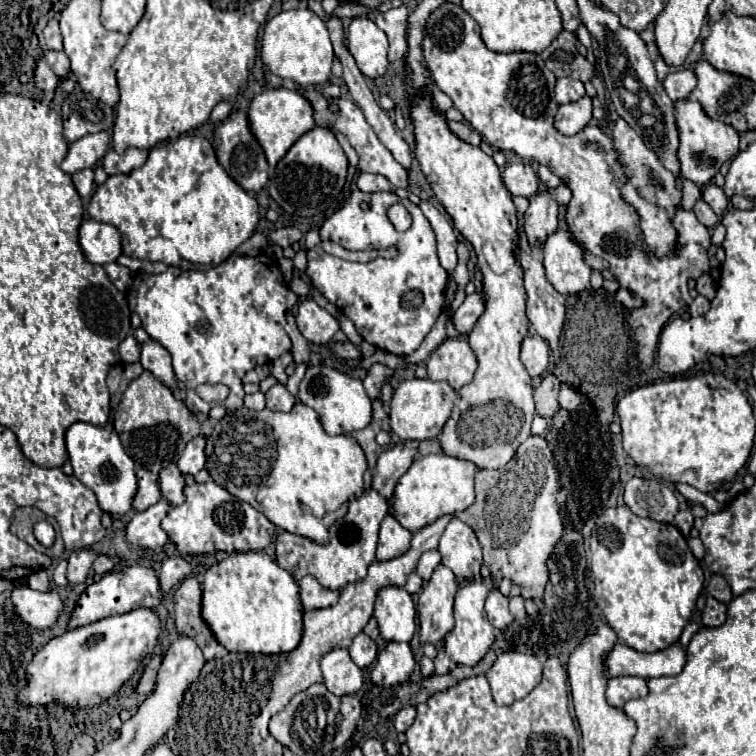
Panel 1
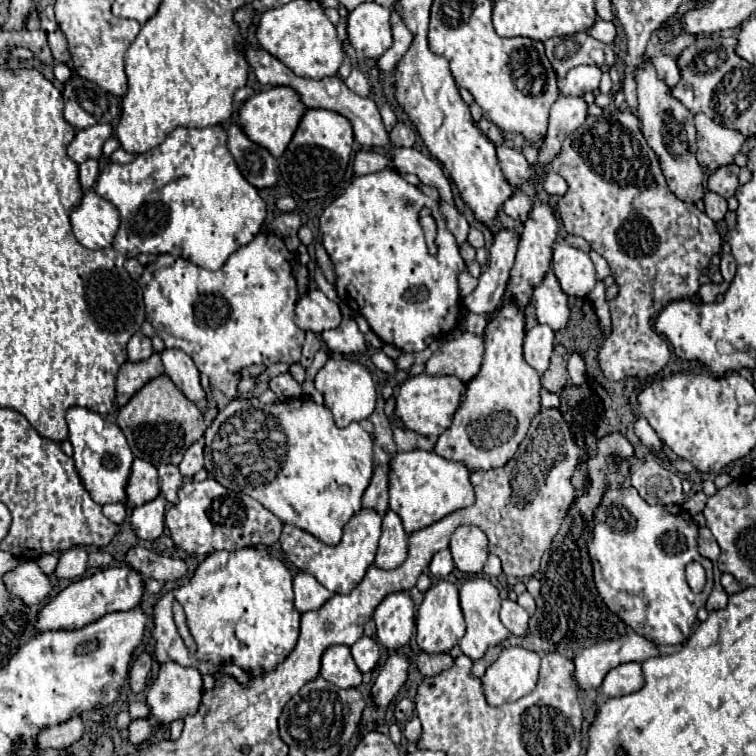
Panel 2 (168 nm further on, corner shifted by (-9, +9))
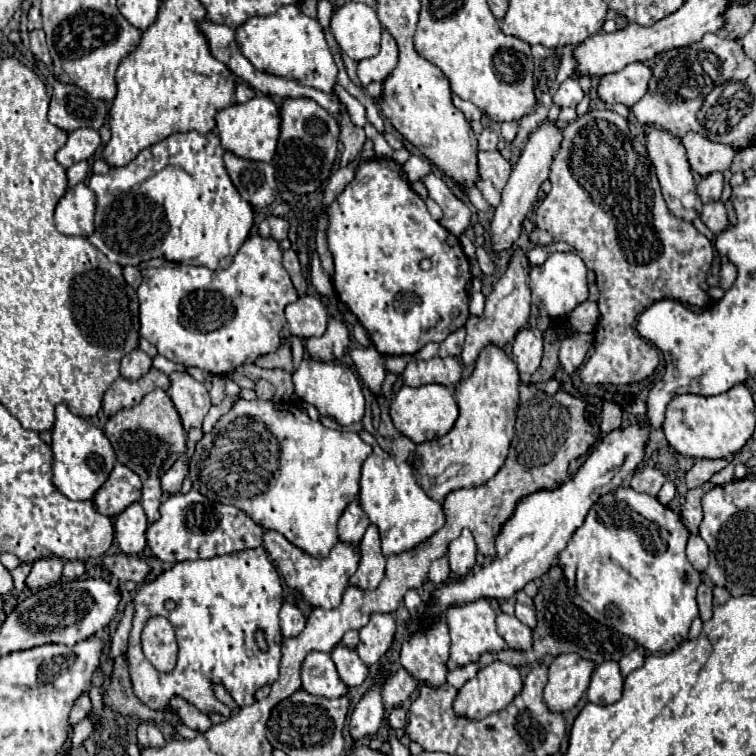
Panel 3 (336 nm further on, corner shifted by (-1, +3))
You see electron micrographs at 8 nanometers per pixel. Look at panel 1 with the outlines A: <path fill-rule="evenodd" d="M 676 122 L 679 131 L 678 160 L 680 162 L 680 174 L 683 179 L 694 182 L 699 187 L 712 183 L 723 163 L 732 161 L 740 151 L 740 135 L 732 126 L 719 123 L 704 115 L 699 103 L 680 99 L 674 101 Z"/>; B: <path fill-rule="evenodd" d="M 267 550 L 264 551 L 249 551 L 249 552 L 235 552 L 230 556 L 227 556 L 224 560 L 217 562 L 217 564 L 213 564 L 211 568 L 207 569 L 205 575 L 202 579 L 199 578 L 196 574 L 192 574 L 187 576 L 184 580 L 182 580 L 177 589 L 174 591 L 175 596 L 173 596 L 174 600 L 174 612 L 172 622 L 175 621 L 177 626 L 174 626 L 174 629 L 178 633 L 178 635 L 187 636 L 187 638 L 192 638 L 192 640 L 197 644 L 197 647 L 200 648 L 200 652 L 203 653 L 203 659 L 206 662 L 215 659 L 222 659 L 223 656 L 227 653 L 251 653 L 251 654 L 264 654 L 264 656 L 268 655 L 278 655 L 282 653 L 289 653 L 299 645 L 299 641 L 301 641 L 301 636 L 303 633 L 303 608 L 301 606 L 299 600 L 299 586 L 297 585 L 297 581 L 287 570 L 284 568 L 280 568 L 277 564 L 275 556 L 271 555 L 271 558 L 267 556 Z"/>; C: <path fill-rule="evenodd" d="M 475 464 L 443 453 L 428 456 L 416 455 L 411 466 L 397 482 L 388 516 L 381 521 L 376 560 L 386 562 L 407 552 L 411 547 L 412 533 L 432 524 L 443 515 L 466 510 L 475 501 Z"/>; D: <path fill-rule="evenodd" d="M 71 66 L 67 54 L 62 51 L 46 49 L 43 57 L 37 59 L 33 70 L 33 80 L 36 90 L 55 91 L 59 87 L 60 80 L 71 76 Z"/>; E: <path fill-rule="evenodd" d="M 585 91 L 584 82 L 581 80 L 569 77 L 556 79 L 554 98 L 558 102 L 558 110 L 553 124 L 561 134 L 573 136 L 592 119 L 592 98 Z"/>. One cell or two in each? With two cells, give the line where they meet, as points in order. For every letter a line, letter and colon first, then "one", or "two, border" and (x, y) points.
A: one
B: two, border (201, 579), (199, 615), (211, 634), (228, 652)
C: two, border (388, 515), (392, 515), (408, 531), (412, 532)
D: two, border (43, 57), (44, 62), (60, 79)
E: two, border (586, 95), (573, 102), (558, 105)

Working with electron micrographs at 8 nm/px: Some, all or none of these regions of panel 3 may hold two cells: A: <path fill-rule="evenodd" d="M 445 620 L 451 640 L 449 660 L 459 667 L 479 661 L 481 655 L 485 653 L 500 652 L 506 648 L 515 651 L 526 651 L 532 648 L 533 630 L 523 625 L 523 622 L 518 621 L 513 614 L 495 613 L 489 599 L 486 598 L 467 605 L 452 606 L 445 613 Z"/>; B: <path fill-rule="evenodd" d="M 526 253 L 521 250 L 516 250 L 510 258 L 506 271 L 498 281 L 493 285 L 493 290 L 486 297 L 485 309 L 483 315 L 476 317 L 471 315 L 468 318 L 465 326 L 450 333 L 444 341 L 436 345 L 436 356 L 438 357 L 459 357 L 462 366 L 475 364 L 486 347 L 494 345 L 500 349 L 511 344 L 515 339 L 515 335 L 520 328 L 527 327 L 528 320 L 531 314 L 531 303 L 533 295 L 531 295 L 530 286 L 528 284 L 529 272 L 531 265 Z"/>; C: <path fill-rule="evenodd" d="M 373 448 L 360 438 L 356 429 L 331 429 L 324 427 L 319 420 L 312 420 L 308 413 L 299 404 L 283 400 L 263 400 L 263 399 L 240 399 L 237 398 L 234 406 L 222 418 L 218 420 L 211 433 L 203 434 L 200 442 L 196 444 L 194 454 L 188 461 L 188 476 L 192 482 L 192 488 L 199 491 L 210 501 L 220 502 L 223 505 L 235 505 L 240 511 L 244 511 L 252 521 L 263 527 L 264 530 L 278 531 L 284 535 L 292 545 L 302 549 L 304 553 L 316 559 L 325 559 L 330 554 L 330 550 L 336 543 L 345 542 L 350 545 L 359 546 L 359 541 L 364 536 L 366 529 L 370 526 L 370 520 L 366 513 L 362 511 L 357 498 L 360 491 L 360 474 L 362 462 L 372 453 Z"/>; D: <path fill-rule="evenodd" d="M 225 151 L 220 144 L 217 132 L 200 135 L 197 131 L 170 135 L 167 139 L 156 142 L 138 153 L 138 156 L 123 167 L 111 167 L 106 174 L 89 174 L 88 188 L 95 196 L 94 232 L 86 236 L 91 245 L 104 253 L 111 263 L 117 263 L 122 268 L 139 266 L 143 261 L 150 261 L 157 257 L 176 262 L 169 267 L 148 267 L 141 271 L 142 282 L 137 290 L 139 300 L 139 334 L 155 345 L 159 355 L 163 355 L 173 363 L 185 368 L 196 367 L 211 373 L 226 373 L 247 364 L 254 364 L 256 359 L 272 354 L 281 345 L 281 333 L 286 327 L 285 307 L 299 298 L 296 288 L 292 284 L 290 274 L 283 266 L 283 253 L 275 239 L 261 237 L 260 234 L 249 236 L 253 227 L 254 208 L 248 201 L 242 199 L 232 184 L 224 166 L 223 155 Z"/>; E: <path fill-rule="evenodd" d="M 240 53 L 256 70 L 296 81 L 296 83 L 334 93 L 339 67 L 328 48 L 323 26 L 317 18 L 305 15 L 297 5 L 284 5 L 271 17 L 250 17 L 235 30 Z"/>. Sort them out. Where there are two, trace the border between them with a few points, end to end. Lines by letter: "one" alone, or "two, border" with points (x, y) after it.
A: two, border (497, 614), (495, 617), (496, 631), (507, 647)
B: two, border (465, 326), (464, 342), (459, 356)
C: two, border (356, 500), (354, 499), (341, 512), (337, 520), (337, 537), (339, 541)
D: two, border (249, 236), (240, 245), (229, 265), (225, 268), (213, 270), (206, 266), (176, 263)
E: one

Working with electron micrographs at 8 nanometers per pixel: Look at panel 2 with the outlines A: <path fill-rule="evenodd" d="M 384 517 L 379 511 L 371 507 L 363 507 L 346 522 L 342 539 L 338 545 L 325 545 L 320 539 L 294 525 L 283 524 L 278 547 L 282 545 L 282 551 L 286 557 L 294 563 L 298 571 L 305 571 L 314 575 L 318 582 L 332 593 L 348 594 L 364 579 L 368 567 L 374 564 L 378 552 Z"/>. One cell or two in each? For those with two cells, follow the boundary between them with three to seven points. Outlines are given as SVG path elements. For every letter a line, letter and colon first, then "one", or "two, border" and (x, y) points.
A: one

